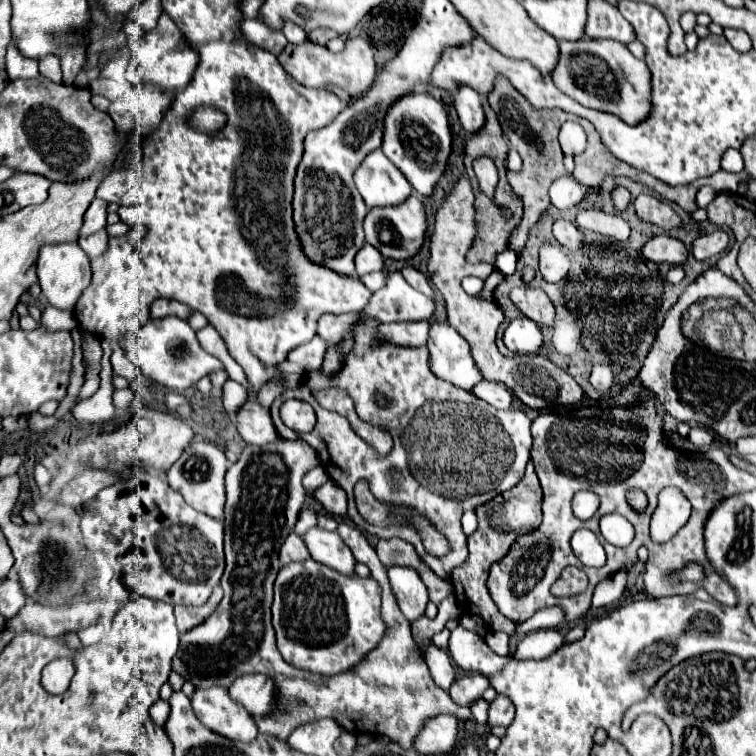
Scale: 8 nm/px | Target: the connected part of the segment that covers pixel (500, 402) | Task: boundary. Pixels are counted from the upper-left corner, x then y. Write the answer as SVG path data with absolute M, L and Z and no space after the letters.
M485 382L485 384L479 384L477 388L473 388L473 394L479 396L481 400L489 402L491 406L503 408L503 410L509 408L513 404L513 400L515 400L513 392L505 384L501 384L501 382Z

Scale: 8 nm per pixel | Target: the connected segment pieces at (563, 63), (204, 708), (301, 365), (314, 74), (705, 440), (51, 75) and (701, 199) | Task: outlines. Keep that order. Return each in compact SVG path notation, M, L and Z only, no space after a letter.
M613 40L559 42L559 60L551 72L555 86L585 108L613 112L627 124L637 124L649 114L649 68L625 44Z
M223 686L197 688L191 696L191 708L207 728L231 740L249 742L259 732L253 716Z
M315 336L311 342L291 350L289 356L277 368L283 374L301 374L301 376L305 376L309 370L321 366L325 350L327 350L327 344L319 336Z
M349 38L345 42L345 50L333 54L325 46L319 46L311 40L305 40L303 44L289 44L287 48L287 58L283 60L283 68L299 82L299 84L313 84L315 88L325 88L327 84L337 84L341 86L351 98L357 98L367 90L373 80L375 80L375 60L373 60L373 50L363 38Z
M691 426L689 434L687 434L687 440L695 446L709 446L713 442L713 434L705 428L697 428L697 426Z
M53 55L44 57L39 63L39 71L55 83L63 83L60 61L57 57Z
M703 186L699 192L697 192L697 206L699 208L705 208L713 198L715 198L715 190L711 186Z

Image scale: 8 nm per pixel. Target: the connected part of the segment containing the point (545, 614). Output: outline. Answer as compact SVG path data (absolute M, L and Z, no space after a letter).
M543 608L537 614L533 614L529 620L517 622L515 624L515 636L523 636L523 634L529 634L529 632L541 630L541 628L555 628L561 622L563 622L561 608Z

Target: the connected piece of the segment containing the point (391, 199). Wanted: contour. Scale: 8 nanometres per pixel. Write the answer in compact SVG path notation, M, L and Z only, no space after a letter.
M381 150L371 152L355 170L355 184L369 208L399 206L413 190Z

